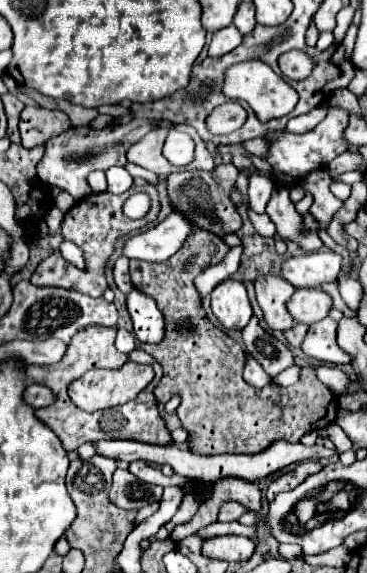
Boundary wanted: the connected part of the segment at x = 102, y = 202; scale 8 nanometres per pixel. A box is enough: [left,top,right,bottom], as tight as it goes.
[30,184,160,298]

